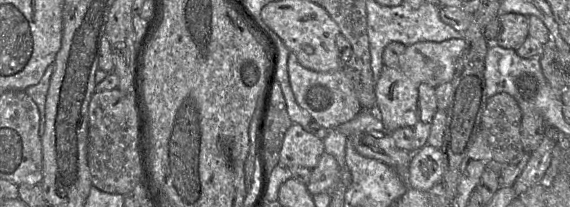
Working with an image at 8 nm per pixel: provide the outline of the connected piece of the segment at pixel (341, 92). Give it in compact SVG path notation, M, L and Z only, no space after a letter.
M292 52L289 53L287 66L290 85L297 103L311 115L319 126L337 128L352 120L363 110L352 82L343 69L332 72L310 70L303 67Z

